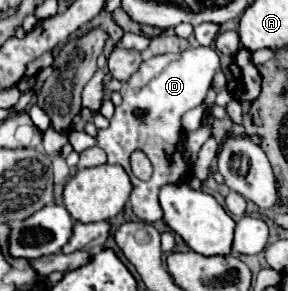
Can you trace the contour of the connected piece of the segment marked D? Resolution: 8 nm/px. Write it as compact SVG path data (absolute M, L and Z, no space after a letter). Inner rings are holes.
M188 48L180 54L162 54L154 56L140 64L138 72L122 88L122 104L116 106L116 112L106 130L98 130L98 146L108 154L108 164L120 164L130 180L130 208L144 222L156 222L162 218L162 208L158 208L158 192L164 184L188 182L192 172L190 164L184 158L184 130L180 118L186 110L202 104L206 92L210 90L212 76L220 68L218 52L212 48ZM142 110L144 116L136 116L134 112ZM140 148L152 162L154 174L150 180L142 182L134 178L130 170L130 154Z

